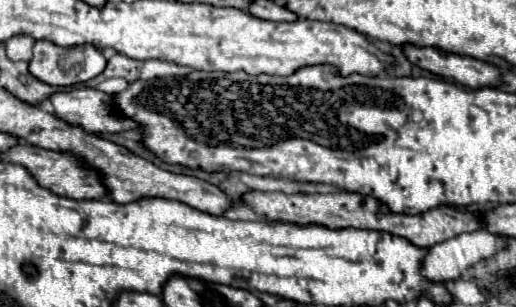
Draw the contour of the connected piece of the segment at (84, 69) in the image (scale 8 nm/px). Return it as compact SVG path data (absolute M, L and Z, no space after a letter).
M36 41L36 45L32 47L32 59L28 63L28 71L48 83L48 85L56 85L56 87L66 87L66 85L76 85L76 83L84 83L96 75L100 75L106 67L106 59L102 57L100 49L96 49L94 45L78 45L78 47L58 47L50 41Z

